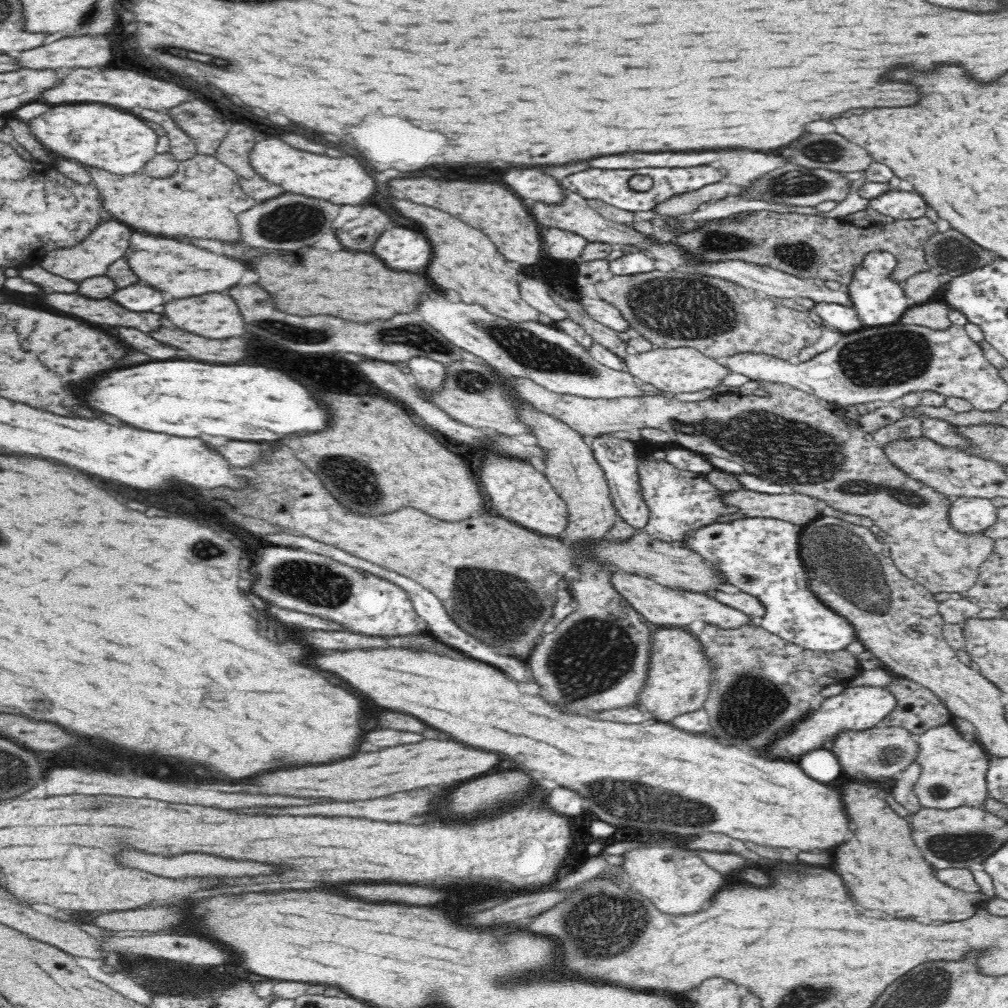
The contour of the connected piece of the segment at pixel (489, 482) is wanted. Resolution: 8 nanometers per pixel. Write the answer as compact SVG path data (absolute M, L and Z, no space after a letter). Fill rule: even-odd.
M478 449L483 452L484 462L478 472L478 478L490 500L492 513L496 512L496 514L541 535L560 536L566 528L569 512L567 504L550 484L545 473L540 473L524 459L500 455L492 449Z

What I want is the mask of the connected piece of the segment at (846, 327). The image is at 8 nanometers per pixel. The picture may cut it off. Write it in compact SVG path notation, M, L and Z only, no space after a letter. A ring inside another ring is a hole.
M814 303L813 310L823 322L842 333L854 333L865 328L856 309L836 303Z

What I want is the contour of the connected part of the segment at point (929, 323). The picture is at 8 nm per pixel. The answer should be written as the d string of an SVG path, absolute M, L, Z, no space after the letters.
M942 301L913 304L901 316L902 324L926 326L934 330L946 330L953 322L949 319L950 306Z

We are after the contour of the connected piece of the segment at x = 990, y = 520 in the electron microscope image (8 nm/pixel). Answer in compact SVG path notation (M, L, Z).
M957 497L952 499L949 519L960 533L982 535L996 520L997 508L987 498Z

